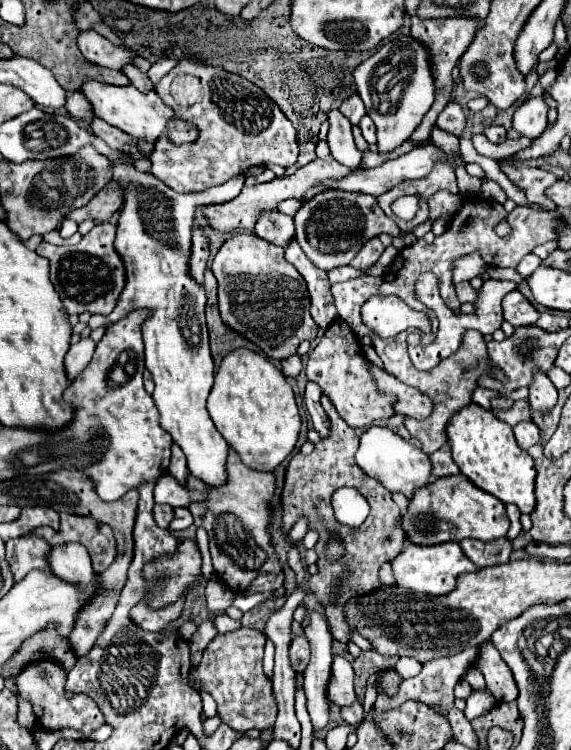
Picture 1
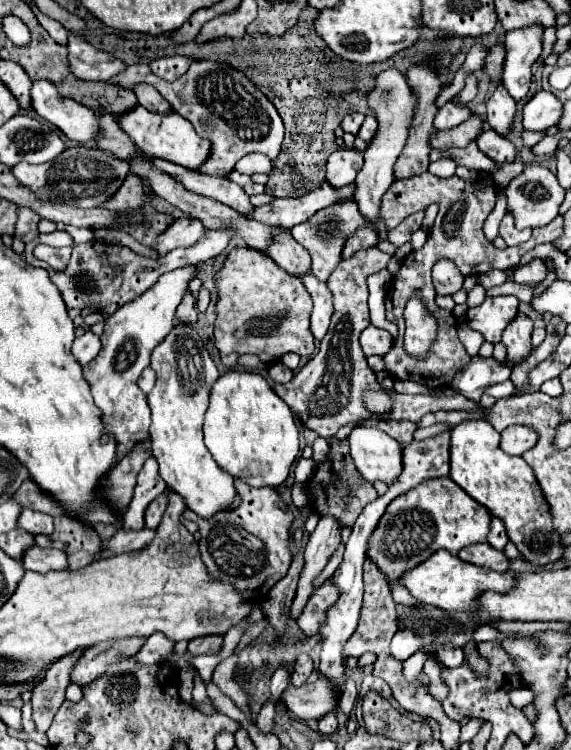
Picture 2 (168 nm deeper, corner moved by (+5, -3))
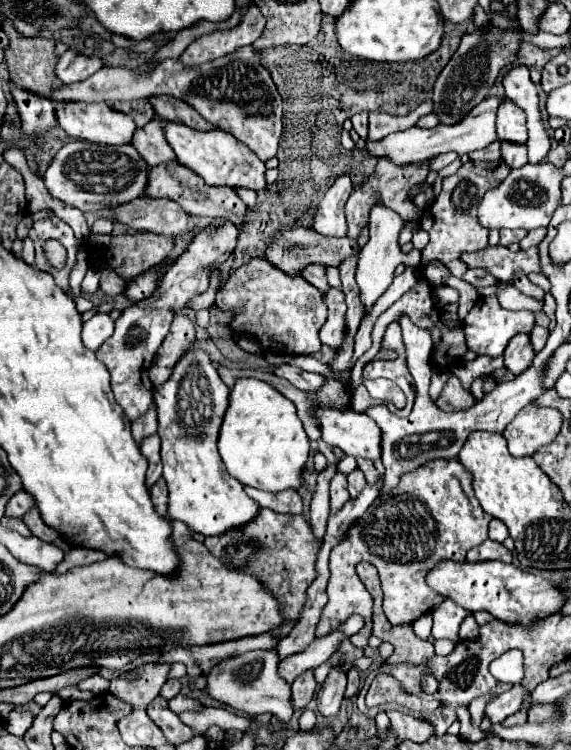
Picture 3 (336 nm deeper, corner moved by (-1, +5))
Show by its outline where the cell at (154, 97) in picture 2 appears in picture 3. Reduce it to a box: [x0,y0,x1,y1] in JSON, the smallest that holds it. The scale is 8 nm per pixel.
[148,95,214,131]

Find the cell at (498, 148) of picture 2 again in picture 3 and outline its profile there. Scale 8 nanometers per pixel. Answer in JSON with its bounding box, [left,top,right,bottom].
[500,141,528,169]

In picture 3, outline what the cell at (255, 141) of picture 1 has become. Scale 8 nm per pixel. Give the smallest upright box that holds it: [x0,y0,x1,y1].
[52,47,282,161]

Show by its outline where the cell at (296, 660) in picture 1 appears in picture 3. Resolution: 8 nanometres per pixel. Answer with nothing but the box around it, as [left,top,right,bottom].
[292,669,316,709]

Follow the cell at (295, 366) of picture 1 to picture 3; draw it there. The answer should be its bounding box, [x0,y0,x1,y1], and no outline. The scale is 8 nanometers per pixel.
[274,365,322,391]

